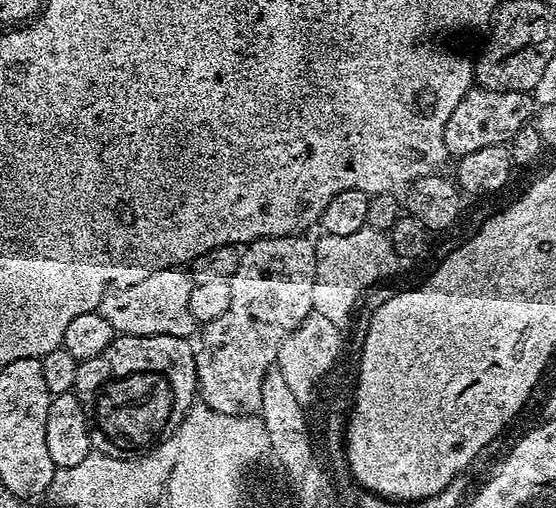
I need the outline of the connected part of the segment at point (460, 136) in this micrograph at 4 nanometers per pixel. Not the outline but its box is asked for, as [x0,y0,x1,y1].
[444,87,534,158]

